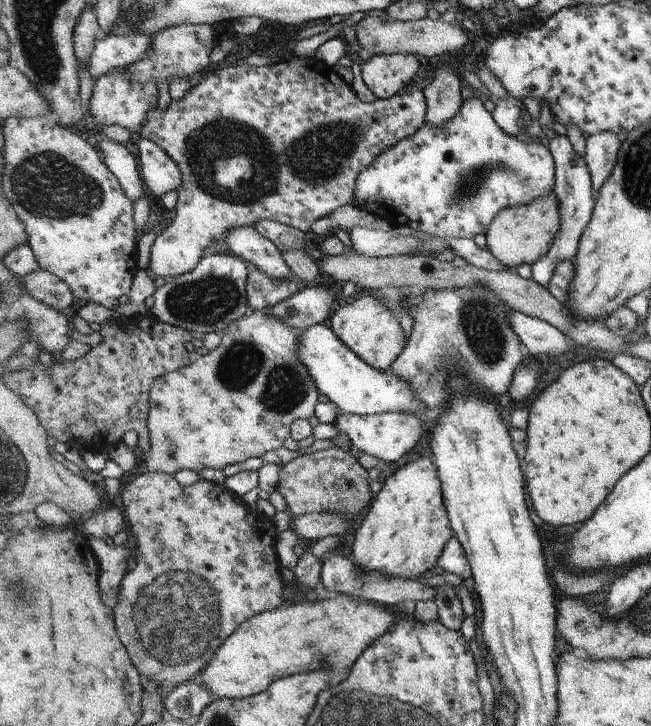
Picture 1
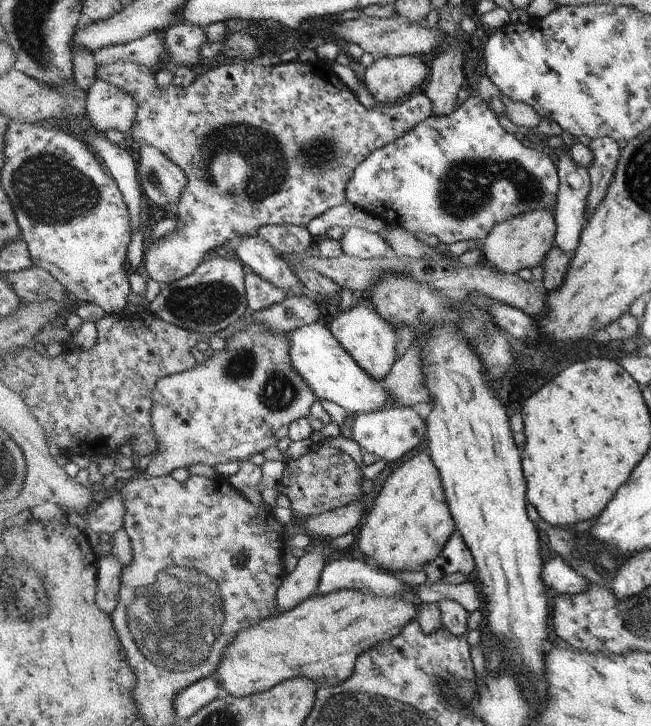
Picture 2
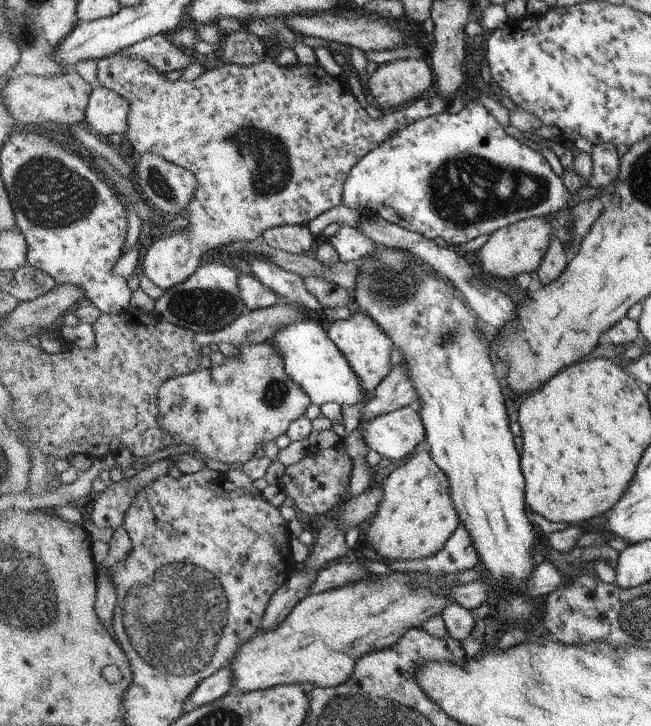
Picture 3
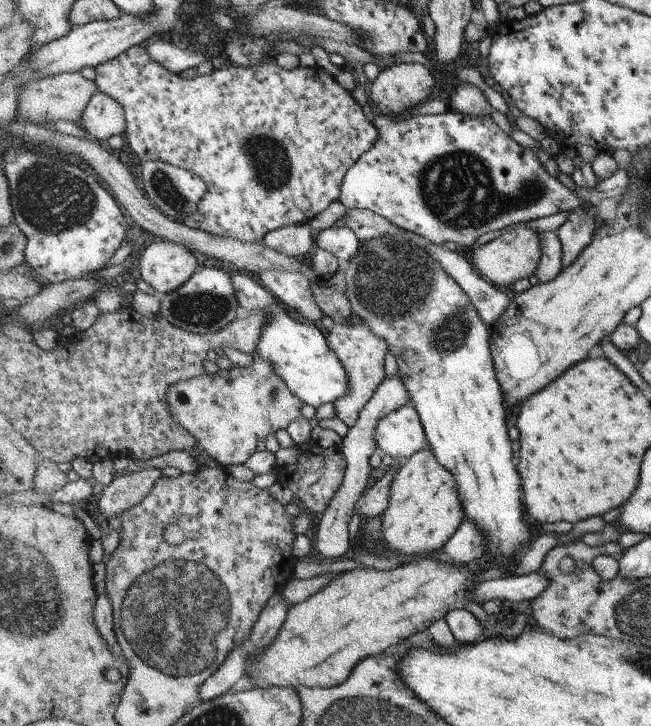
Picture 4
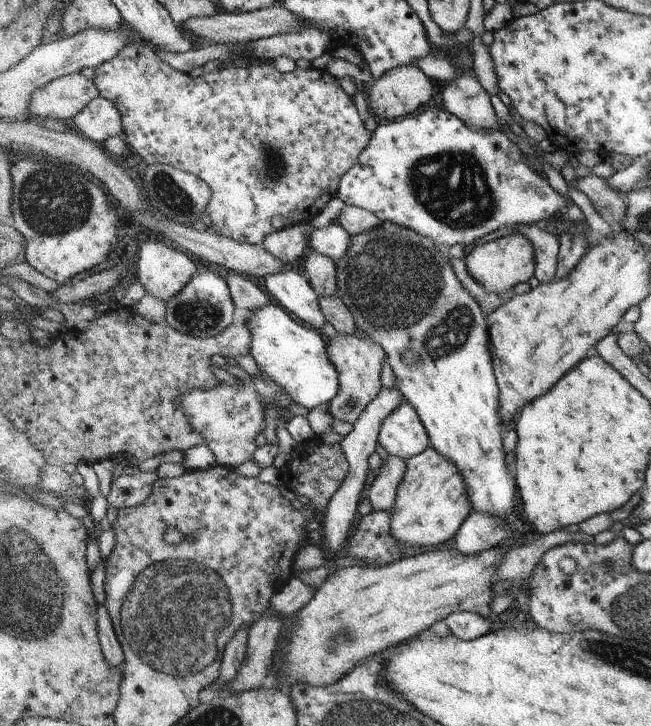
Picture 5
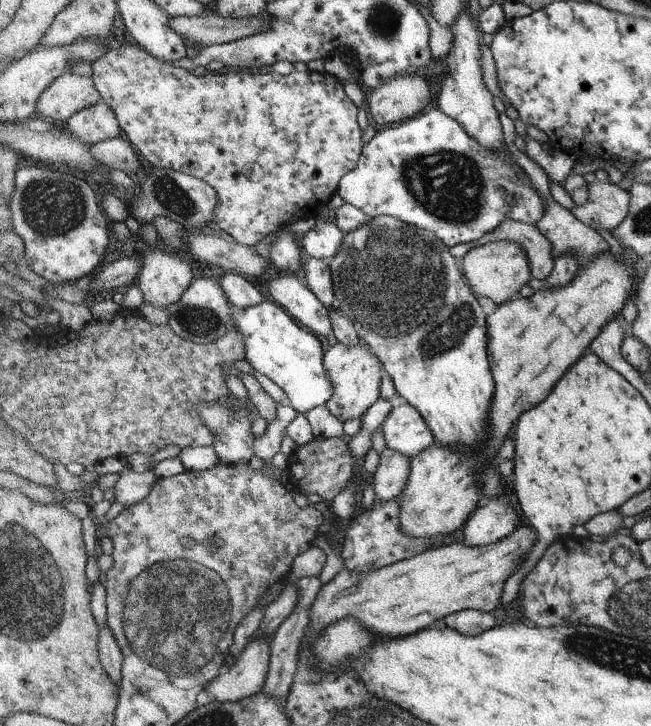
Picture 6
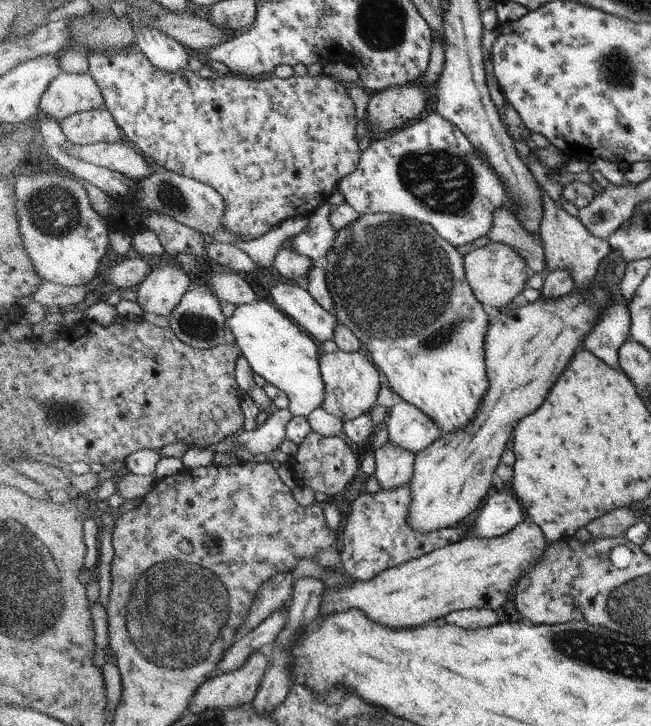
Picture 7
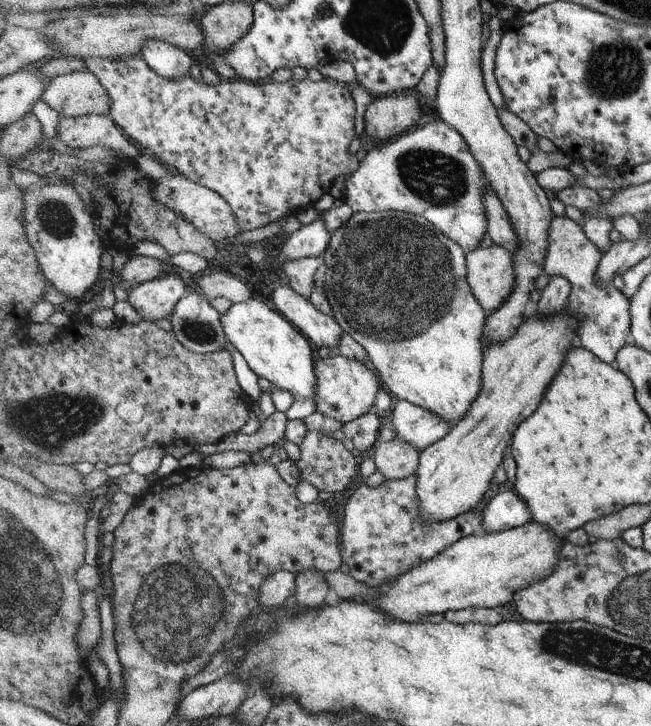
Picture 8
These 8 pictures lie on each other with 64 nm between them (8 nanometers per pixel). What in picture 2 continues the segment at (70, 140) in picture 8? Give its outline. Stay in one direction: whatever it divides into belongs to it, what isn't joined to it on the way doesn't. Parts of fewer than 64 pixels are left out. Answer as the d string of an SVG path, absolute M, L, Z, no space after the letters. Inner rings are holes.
M99 78L89 92L87 108L97 133L119 130L126 134L135 128L139 102L123 88Z

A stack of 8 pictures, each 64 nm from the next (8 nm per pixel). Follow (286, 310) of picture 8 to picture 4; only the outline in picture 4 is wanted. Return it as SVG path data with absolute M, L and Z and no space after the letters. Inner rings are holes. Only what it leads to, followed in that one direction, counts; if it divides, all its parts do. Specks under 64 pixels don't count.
M262 270L256 276L281 305L300 313L305 321L321 324L322 312L312 296L311 280L298 272L280 270Z

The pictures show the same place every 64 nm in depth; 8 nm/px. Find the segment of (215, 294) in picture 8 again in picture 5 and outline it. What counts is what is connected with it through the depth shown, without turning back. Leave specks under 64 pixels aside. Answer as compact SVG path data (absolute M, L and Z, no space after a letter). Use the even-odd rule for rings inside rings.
M232 271L225 279L229 284L235 306L238 308L255 311L270 304L270 296L265 294L262 288L253 284L247 276Z

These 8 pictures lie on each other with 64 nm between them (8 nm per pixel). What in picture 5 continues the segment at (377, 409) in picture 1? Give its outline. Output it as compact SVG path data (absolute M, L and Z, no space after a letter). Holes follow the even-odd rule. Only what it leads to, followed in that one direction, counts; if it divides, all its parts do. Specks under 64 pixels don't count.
M271 303L263 309L251 311L245 322L252 334L249 354L259 370L264 370L274 382L278 382L294 403L309 411L328 405L340 392L339 368L326 352L326 342L318 334L318 329L298 324L284 308Z

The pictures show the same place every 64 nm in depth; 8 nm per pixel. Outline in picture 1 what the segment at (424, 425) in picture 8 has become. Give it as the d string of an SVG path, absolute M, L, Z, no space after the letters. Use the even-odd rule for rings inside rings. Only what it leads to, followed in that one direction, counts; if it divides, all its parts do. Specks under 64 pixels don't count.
M339 412L334 424L339 428L339 432L344 432L350 438L359 451L375 456L384 462L396 462L404 454L410 452L418 440L422 438L424 428L423 419L416 417L416 414L405 412L385 412L371 415L353 415L352 413Z

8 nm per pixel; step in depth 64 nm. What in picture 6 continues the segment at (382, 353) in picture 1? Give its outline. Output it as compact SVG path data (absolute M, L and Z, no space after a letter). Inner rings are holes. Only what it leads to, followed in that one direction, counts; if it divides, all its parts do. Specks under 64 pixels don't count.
M362 341L356 346L336 343L323 358L327 374L334 386L332 398L324 404L343 423L360 419L379 400L383 364L375 352Z

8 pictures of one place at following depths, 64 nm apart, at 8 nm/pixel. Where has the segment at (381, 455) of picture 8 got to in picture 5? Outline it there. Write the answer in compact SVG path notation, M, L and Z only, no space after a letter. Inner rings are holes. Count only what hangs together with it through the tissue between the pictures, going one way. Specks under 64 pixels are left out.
M389 455L386 462L382 463L377 476L374 476L372 489L367 492L373 504L372 511L385 511L393 508L397 488L403 481L406 467L406 461L398 456Z

